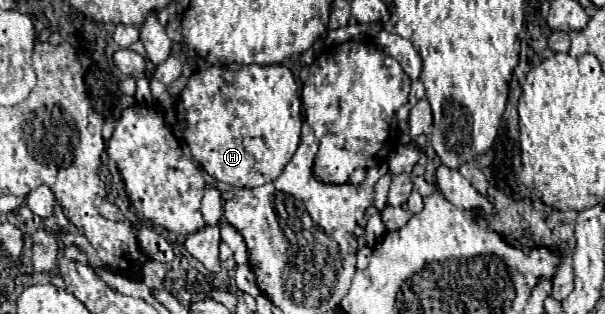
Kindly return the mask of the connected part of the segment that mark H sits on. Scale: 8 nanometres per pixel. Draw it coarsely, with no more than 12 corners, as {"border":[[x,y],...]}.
{"border":[[200,66],[184,142],[216,180],[276,180],[300,144],[290,68]]}

